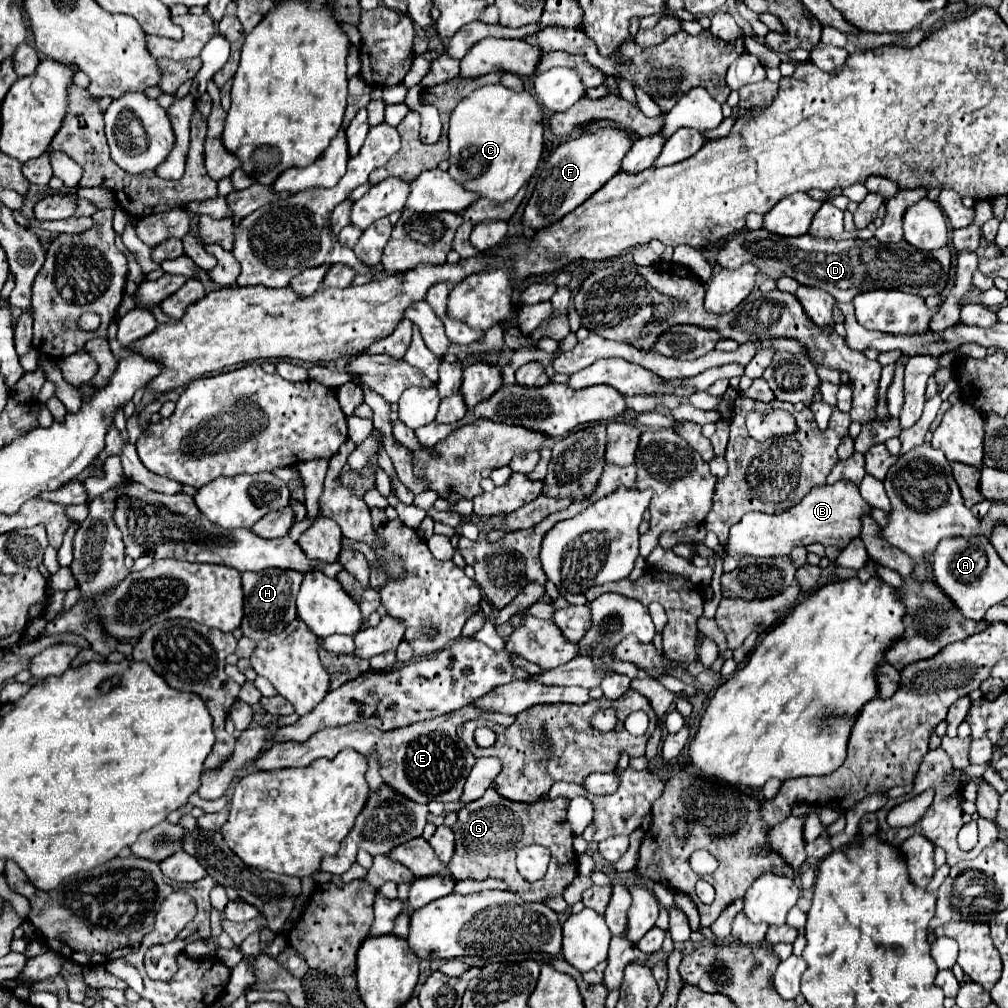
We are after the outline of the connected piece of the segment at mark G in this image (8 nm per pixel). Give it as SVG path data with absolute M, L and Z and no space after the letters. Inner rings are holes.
M488 787L486 793L466 803L458 811L458 821L452 827L456 833L456 851L452 861L448 863L448 869L454 879L498 879L508 885L508 891L518 893L524 901L544 901L556 895L562 895L564 889L572 883L572 879L578 875L578 859L576 851L572 847L572 827L566 821L568 811L568 799L550 799L542 797L534 803L514 803L510 799L502 799L494 787ZM526 845L542 845L550 849L550 865L546 875L540 881L528 883L518 871L516 871L516 853L518 849Z

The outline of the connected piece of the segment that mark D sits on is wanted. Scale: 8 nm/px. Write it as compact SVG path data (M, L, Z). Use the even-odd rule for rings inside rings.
M766 229L742 231L734 235L718 253L718 263L726 269L738 269L744 263L754 263L760 273L770 279L784 275L796 279L800 285L812 285L828 291L836 301L852 301L858 293L874 289L898 289L920 297L942 293L950 273L950 251L948 247L922 253L910 243L900 241L896 245L884 245L872 239L816 239L812 235L782 237Z

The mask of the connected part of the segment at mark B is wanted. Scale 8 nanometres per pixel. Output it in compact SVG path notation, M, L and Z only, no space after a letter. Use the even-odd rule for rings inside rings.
M838 481L834 485L814 487L798 505L788 509L782 515L766 515L766 513L746 513L736 525L730 527L730 537L722 551L716 551L716 557L726 559L732 555L746 557L782 557L788 555L794 547L822 543L822 545L838 545L840 549L860 531L860 517L870 513L870 505L860 497L858 487L850 481Z

